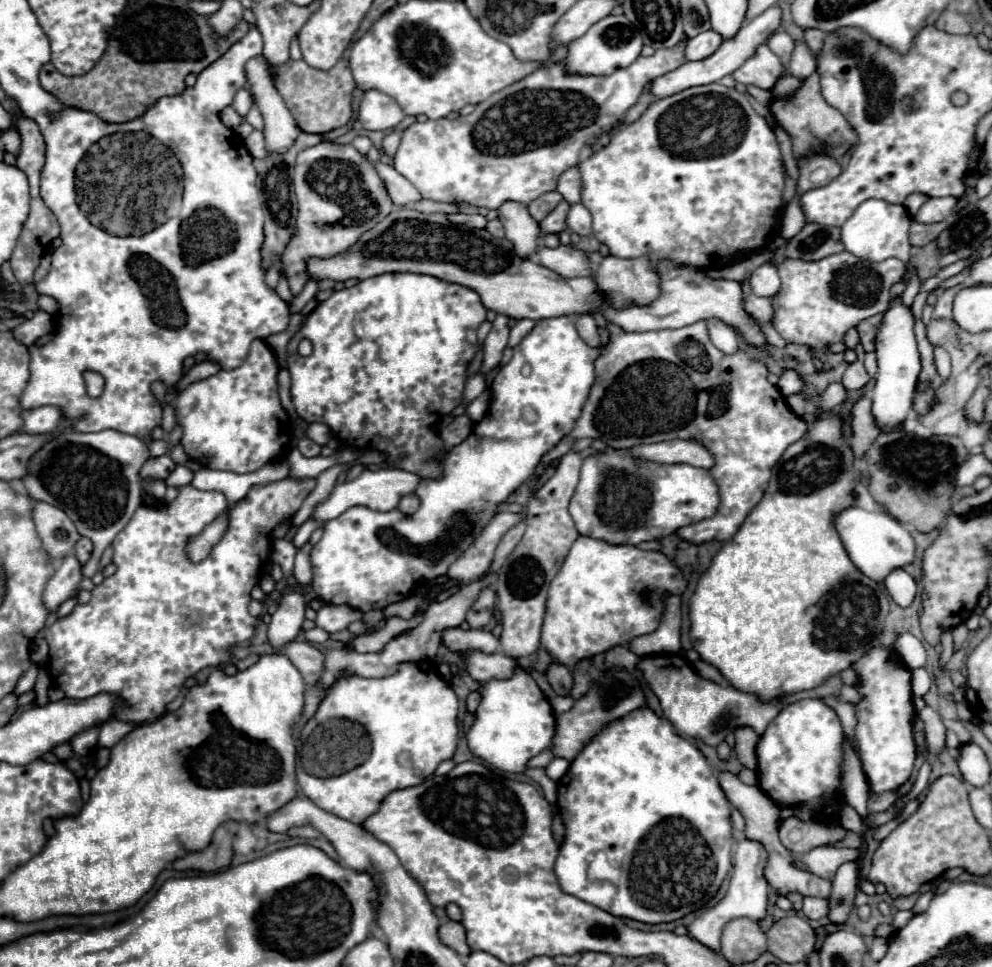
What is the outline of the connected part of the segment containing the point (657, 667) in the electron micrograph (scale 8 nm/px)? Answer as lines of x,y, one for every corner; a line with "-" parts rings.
657,654
657,656
651,656
651,658
641,658
637,668
643,672
645,682
649,684
653,694
659,698
659,704
663,708
663,716
673,724
673,728
681,736
697,738
697,740
701,740
707,746
719,746
727,738
727,734
733,734
737,728
743,728
743,726
749,726
757,734
763,734
767,724
783,710
783,698
773,698
773,700
763,702
763,700
759,700
757,694
747,694
747,692
741,692
741,690
733,688
731,684
723,686
723,684
717,684
717,682
701,678
685,662
685,658
681,658
679,654

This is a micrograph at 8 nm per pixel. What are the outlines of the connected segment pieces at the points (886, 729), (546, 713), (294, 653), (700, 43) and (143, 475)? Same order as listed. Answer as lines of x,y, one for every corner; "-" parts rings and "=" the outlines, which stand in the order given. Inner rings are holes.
883,646
871,648
853,668
859,674
859,692
863,696
857,704
857,740
863,772
875,792
899,788
909,780
917,758
911,736
915,716
911,704
911,674
903,664
893,662
=
521,668
509,680
489,680
479,692
483,700
475,712
475,724
467,732
469,750
503,772
525,772
527,762
545,750
555,736
551,704
531,674
=
289,642
283,654
297,666
307,686
311,682
319,682
319,674
323,674
323,652
309,642
=
701,32
695,38
689,38
687,42
687,50
685,50
685,58
687,60
699,60
699,58
707,58
707,54
713,54
719,48
719,42
723,42
723,38
713,32
=
165,454
165,456
149,458
143,464
143,468
139,472
139,478
141,480
165,480
173,470
175,470
175,462

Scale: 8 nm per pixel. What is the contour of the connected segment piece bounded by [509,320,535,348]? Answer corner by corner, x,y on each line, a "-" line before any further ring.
519,320
519,322
511,328
511,334
509,334
509,346
515,348
515,346
531,332
533,326
535,326
533,320

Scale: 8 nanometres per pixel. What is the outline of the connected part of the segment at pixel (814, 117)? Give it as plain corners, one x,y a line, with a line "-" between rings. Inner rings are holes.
811,74
803,82
801,90
797,90
797,94
793,98
773,100
771,102
771,112
775,114
779,126
785,128
785,132
791,136
791,140
793,140
793,154
795,156
805,156
807,152
811,152
811,148
815,148
817,152
825,152
825,144
827,144
827,152
831,156
841,156
853,144
857,144
857,134
849,126
849,122
843,118
843,114
839,114
839,110
831,108
823,100
821,88
819,88
819,78
815,74
-
809,134
813,136
811,140
809,140

